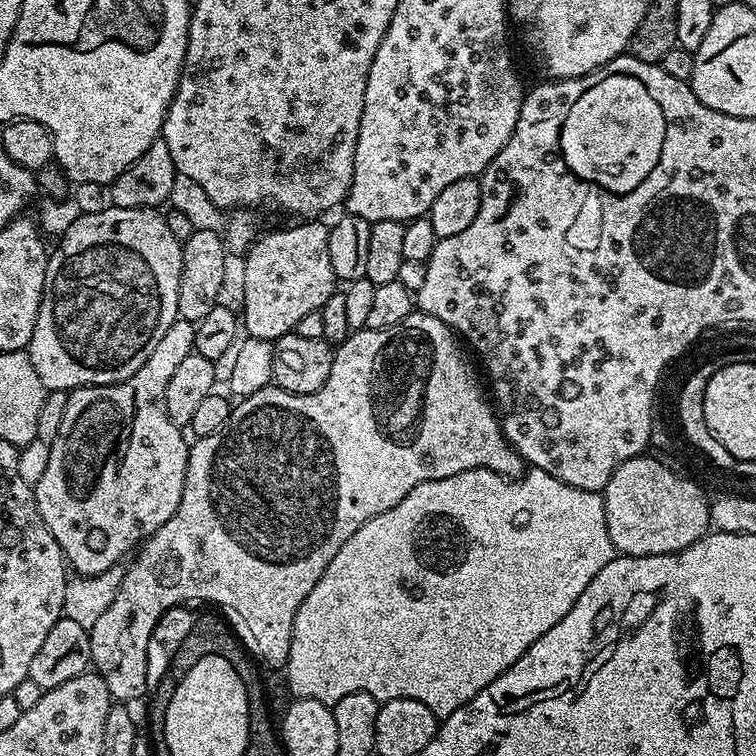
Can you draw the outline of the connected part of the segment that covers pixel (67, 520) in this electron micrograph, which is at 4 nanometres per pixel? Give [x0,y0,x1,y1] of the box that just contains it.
[34,318,195,576]

